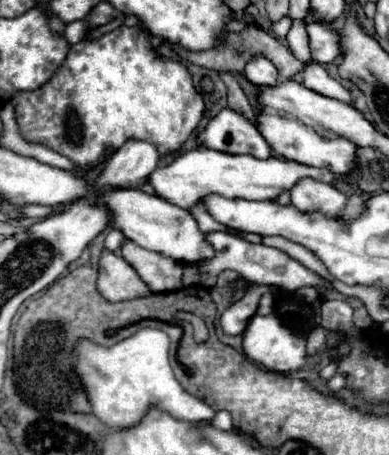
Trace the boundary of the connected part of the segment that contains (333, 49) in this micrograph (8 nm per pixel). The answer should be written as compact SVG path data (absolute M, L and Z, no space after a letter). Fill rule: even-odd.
M309 22L307 24L307 36L309 36L311 56L313 56L315 62L329 64L341 54L339 36L331 28L327 28L325 24Z

